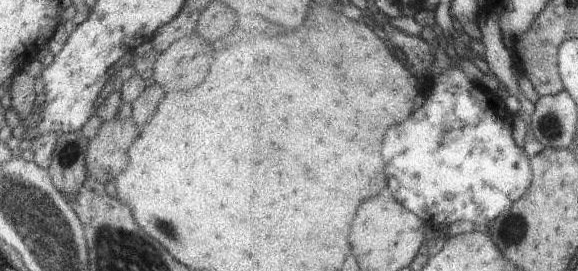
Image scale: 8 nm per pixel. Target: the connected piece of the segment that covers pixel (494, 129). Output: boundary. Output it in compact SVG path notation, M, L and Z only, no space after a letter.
M452 68L452 72L438 75L433 80L433 94L428 96L426 104L404 124L398 124L390 130L386 138L386 162L390 174L390 186L394 196L424 218L430 228L436 224L450 225L454 222L474 222L476 230L482 230L484 224L494 222L504 210L526 196L532 186L533 162L514 138L514 113L506 101L473 82L462 68Z

